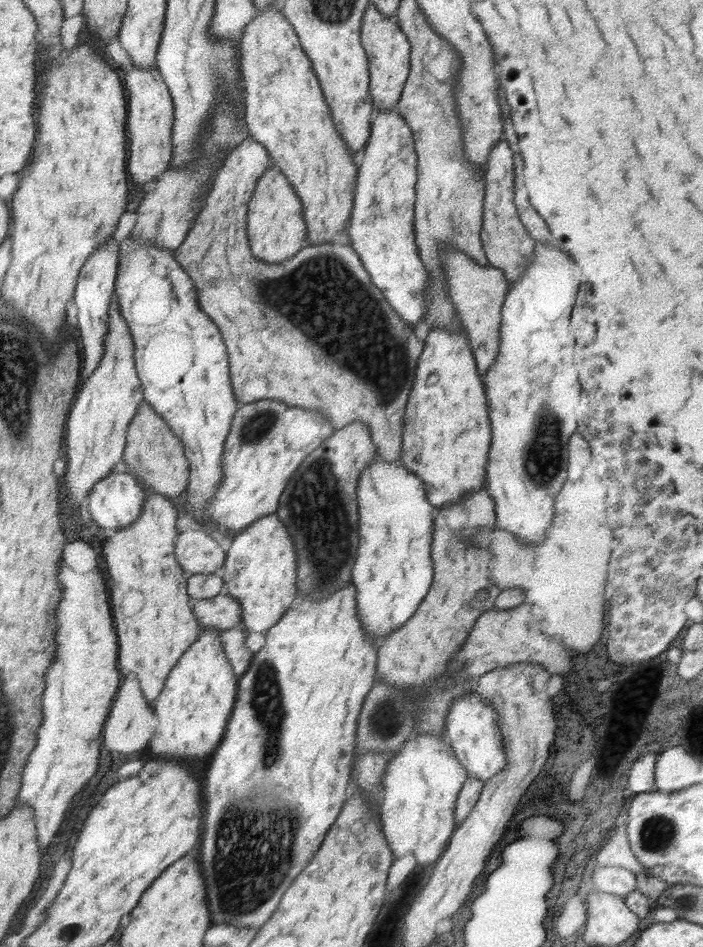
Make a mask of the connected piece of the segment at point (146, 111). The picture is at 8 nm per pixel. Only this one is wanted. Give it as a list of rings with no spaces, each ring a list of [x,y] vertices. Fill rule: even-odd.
[[[136,65],[124,68],[126,98],[129,98],[130,158],[129,173],[136,186],[158,178],[169,168],[172,159],[172,123],[174,104],[157,65],[142,69]]]

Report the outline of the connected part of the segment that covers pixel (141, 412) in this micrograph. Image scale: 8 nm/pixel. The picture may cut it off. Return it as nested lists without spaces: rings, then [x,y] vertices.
[[[145,400],[138,405],[137,416],[130,422],[123,463],[126,474],[135,477],[140,483],[144,482],[155,494],[166,498],[180,495],[189,483],[189,463],[185,458],[184,446],[173,436],[164,419]]]

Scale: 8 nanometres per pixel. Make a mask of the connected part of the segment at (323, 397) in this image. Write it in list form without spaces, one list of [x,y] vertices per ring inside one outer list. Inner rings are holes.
[[[249,137],[238,143],[238,146],[234,147],[234,149],[230,149],[230,153],[226,155],[225,161],[215,175],[212,190],[206,196],[204,206],[200,209],[199,215],[195,216],[194,224],[188,231],[186,239],[175,250],[174,259],[180,263],[186,274],[193,280],[198,292],[198,302],[202,312],[206,313],[220,330],[222,340],[226,346],[226,352],[228,352],[232,390],[239,404],[244,405],[259,400],[273,399],[278,400],[278,402],[284,402],[288,406],[316,410],[331,425],[333,434],[353,423],[361,423],[369,431],[372,442],[376,444],[375,448],[378,458],[382,458],[386,462],[401,460],[404,415],[409,394],[414,384],[419,356],[425,346],[423,334],[412,330],[410,325],[392,309],[382,291],[372,283],[370,275],[364,268],[356,251],[344,239],[320,245],[304,246],[292,258],[288,258],[286,261],[280,262],[280,264],[266,264],[266,262],[260,262],[260,260],[254,258],[254,254],[250,250],[247,234],[248,201],[254,194],[256,182],[260,180],[260,176],[273,165],[266,147]]]

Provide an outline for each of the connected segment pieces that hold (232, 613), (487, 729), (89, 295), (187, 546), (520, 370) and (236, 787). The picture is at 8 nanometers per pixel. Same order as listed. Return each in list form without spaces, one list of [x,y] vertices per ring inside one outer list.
[[[226,592],[200,600],[193,608],[193,614],[201,626],[214,630],[228,630],[242,622],[240,604]]]
[[[470,690],[464,696],[458,696],[450,706],[446,716],[444,738],[451,746],[458,762],[466,768],[467,778],[476,778],[486,783],[492,780],[506,766],[506,753],[502,742],[502,733],[498,726],[498,714],[494,706],[484,703],[480,694]]]
[[[108,240],[102,248],[86,262],[78,277],[77,294],[74,294],[74,302],[78,306],[77,332],[82,344],[82,380],[88,380],[92,372],[98,368],[102,356],[104,356],[104,340],[108,334],[108,310],[113,301],[114,281],[117,280],[118,259],[120,259],[120,244],[115,240]]]
[[[190,528],[179,533],[175,548],[179,568],[190,575],[221,572],[226,558],[218,542],[203,530]]]
[[[534,241],[534,257],[528,269],[509,283],[502,305],[500,347],[494,363],[481,377],[489,408],[491,441],[486,468],[487,491],[494,502],[498,529],[510,531],[524,543],[538,547],[554,517],[554,497],[563,488],[568,472],[570,438],[575,434],[574,410],[578,406],[581,386],[574,360],[575,340],[570,332],[571,312],[578,288],[582,284],[582,268],[568,254],[551,242]]]
[[[352,582],[320,602],[314,602],[312,598],[306,598],[306,596],[298,596],[277,624],[267,631],[266,644],[259,652],[253,654],[248,670],[237,680],[236,702],[227,724],[226,735],[222,736],[220,746],[214,750],[214,754],[210,758],[212,764],[210,764],[209,772],[204,778],[204,796],[206,796],[204,810],[206,810],[206,814],[204,814],[204,834],[202,834],[202,844],[200,844],[200,868],[202,868],[202,876],[204,876],[204,884],[206,884],[206,901],[209,914],[212,916],[212,924],[228,924],[228,926],[236,926],[238,929],[260,929],[272,917],[272,914],[277,912],[282,895],[294,882],[294,878],[314,858],[324,836],[350,798],[351,786],[349,782],[356,753],[357,718],[368,692],[375,684],[377,650],[379,648],[374,644],[372,638],[366,636],[366,630],[362,628],[356,611],[358,611],[356,588]]]

